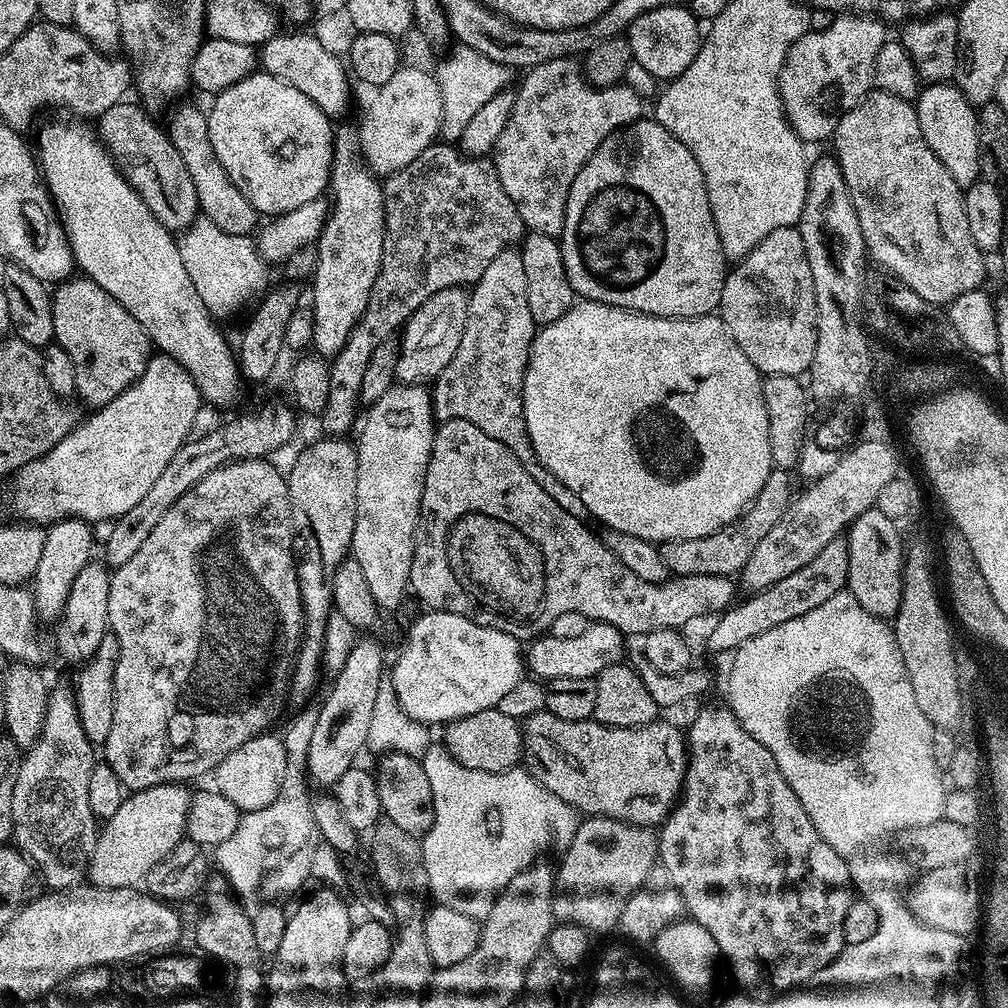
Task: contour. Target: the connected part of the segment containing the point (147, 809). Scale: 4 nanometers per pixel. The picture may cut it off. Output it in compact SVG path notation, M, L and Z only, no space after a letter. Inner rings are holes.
M180 782L159 784L141 792L125 795L124 801L118 806L118 814L110 817L99 829L92 857L88 860L86 876L89 881L92 879L96 883L94 885L97 889L131 888L139 885L145 879L147 872L151 870L148 864L153 867L160 862L156 852L163 852L167 857L180 844L180 841L185 839L190 792L184 788L187 787Z

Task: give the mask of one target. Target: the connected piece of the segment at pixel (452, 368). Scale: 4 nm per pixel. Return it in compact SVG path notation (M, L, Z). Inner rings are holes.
M505 246L485 268L479 281L474 284L468 297L468 317L462 330L462 342L458 342L458 350L449 364L435 377L431 385L434 416L437 421L465 420L474 422L474 426L481 428L490 438L505 444L507 448L526 466L526 474L558 502L564 510L574 514L574 518L582 521L589 519L586 506L578 498L578 494L564 487L564 483L550 470L546 470L536 457L532 443L528 441L528 432L524 428L524 375L528 369L528 356L532 353L532 342L536 338L538 325L530 314L530 302L524 304L526 296L526 270L522 266L522 258L515 247Z

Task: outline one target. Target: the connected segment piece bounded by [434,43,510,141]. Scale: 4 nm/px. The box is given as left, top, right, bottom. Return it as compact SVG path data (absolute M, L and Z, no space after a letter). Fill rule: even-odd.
M459 43L454 48L453 52L434 68L436 83L439 84L440 92L444 96L444 119L440 122L439 135L452 141L462 134L466 122L470 122L470 118L478 114L478 106L490 102L494 94L503 92L509 87L508 74L510 74L507 67L491 61L477 50Z

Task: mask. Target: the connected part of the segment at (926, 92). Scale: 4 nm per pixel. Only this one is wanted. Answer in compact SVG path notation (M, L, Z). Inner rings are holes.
M945 82L924 86L915 101L918 114L918 126L922 126L922 138L938 154L938 162L950 170L950 178L958 182L958 186L969 189L981 179L980 160L982 164L982 149L980 147L980 122L977 109L965 98L962 90L955 83Z

